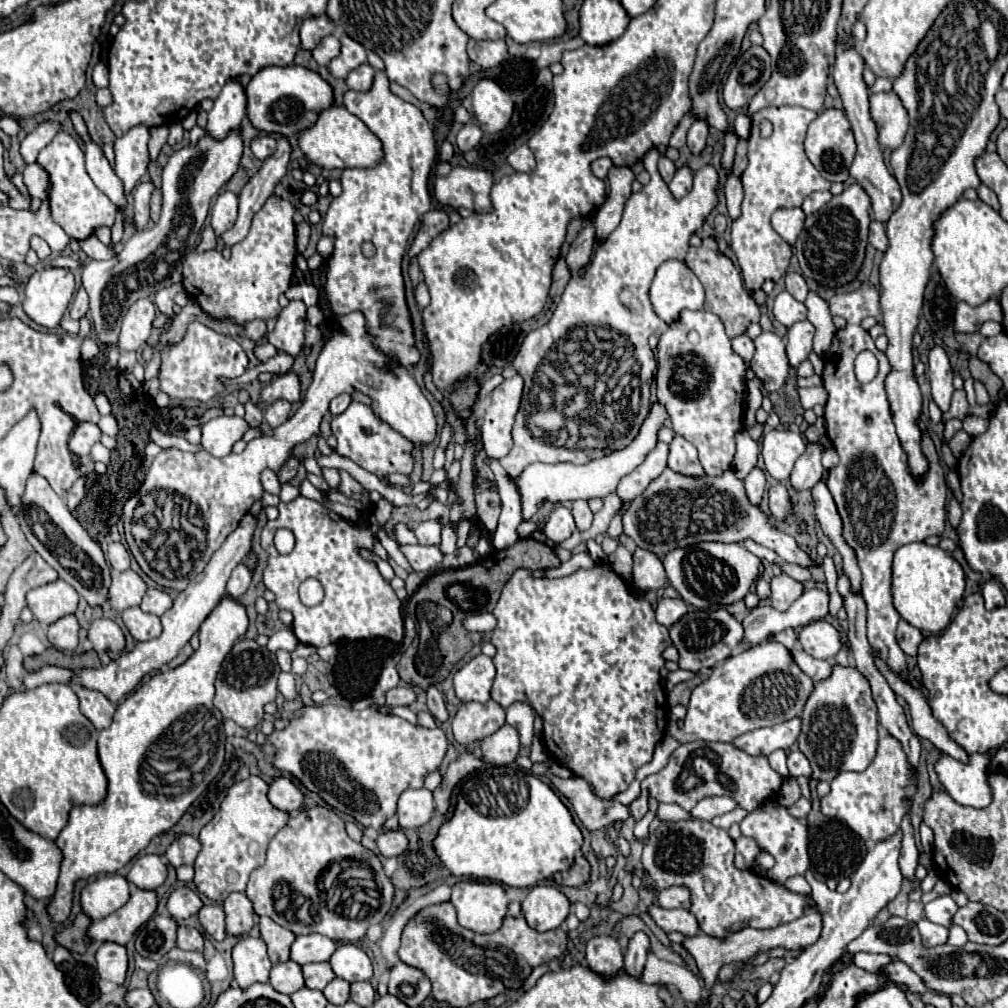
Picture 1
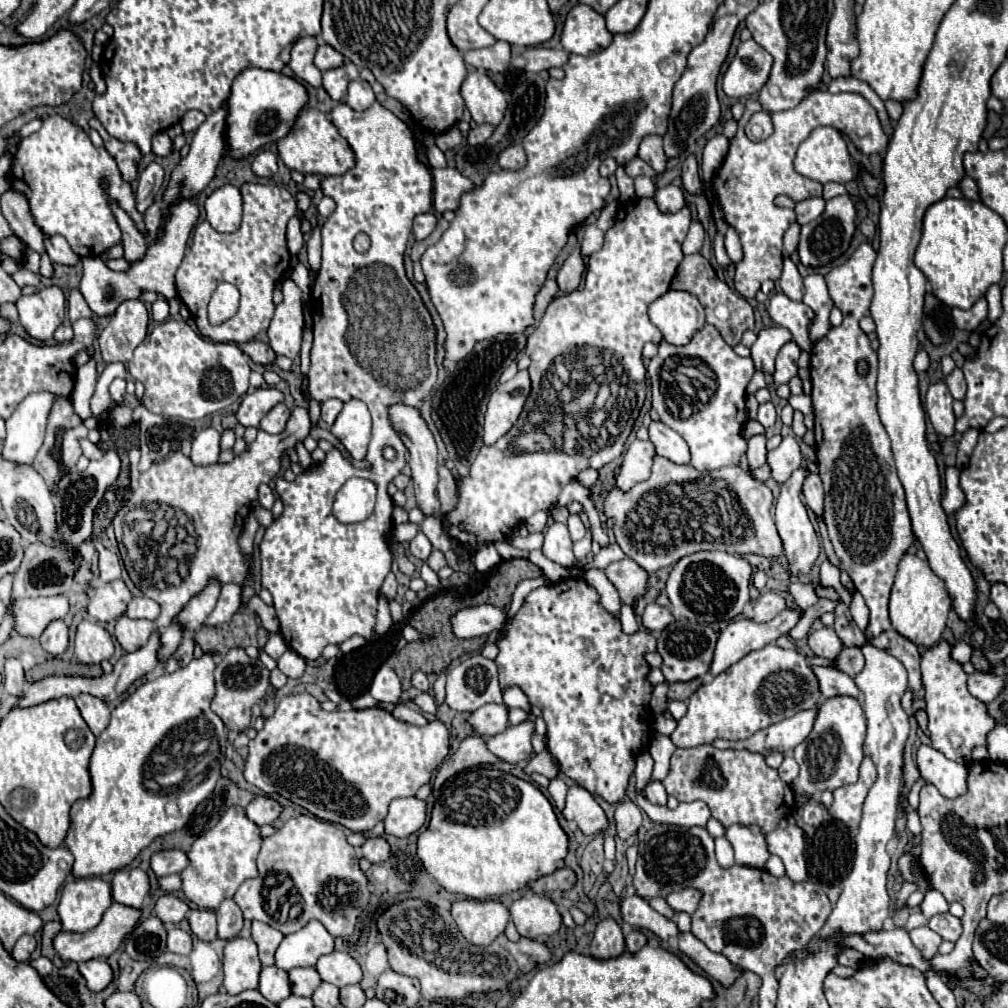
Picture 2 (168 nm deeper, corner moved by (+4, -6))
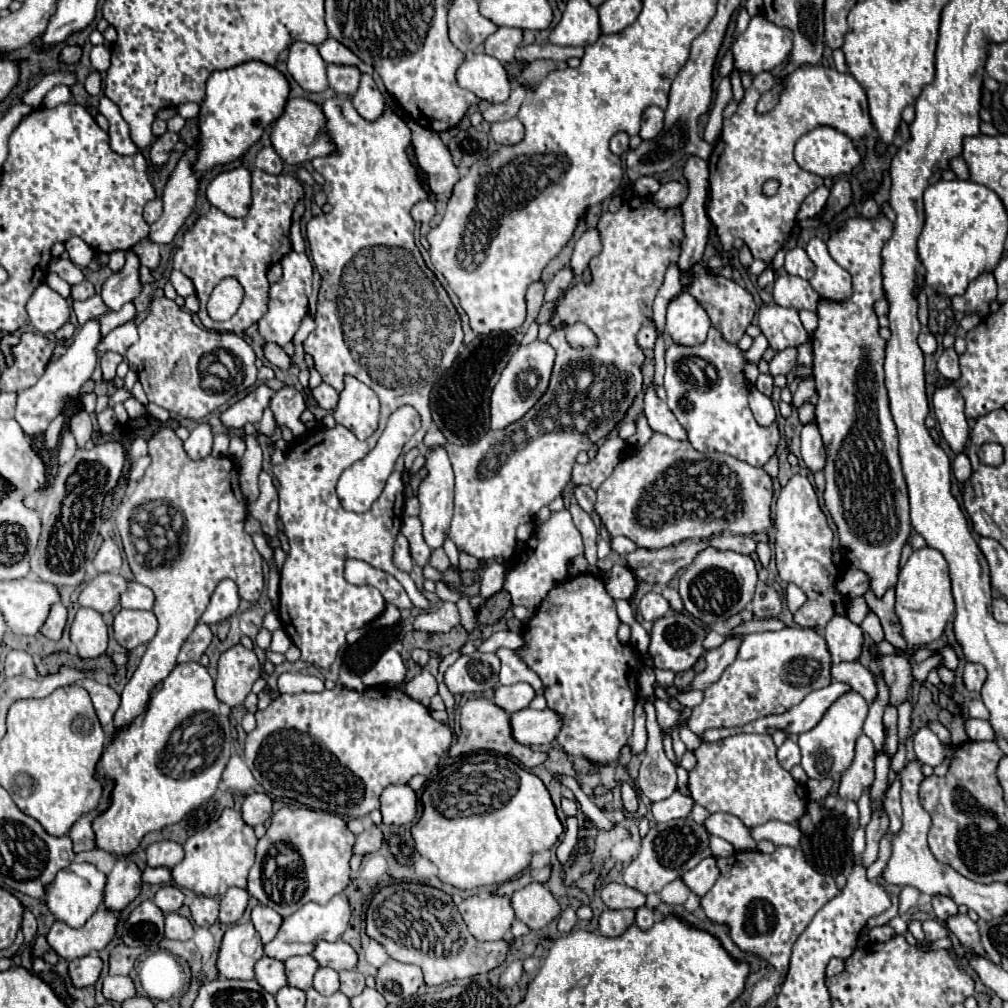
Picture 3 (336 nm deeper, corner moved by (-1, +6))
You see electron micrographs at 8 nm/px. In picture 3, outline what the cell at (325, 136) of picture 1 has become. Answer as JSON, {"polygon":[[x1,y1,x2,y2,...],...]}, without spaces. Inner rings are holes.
{"polygon":[[289,99,285,103,283,115,275,121,271,129,271,145,277,151,277,155,289,165,301,165,305,161,311,161,315,157,323,157,335,151,335,145,329,141,329,135,325,131,325,115,321,107,307,99]]}

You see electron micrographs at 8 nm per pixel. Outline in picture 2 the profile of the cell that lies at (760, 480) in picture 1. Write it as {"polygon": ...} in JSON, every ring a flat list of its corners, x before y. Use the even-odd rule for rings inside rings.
{"polygon":[[756,435,748,441,748,467,750,471,760,469,766,463,766,437,764,435]]}

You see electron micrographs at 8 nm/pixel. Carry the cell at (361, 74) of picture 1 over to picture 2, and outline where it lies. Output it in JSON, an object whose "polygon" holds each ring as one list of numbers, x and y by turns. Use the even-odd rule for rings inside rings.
{"polygon":[[358,79,358,81,350,83,344,101,346,101,352,109,356,109,356,111,364,111,364,109,368,109,368,107,374,103,372,87,368,85,368,81]]}

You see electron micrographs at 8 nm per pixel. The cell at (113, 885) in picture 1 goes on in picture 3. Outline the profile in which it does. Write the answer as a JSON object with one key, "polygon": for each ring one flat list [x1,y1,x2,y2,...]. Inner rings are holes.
{"polygon":[[71,863,69,867,61,869,55,879,45,887,45,905,55,915,57,921,67,923,69,927,83,927,83,923,99,909,103,901,103,887,105,887,105,873,101,873,91,863]]}

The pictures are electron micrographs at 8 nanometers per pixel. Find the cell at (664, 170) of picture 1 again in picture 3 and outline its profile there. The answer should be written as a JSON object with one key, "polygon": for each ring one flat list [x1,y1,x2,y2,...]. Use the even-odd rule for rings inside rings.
{"polygon":[[651,105,645,109,643,117,641,117,641,139,653,139,655,135,659,135,659,131,663,129,663,109]]}

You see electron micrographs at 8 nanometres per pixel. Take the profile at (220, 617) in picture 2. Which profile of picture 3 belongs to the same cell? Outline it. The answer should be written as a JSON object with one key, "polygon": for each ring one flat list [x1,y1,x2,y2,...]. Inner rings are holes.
{"polygon":[[223,579,213,595,211,595,211,601,205,609,205,613,201,615,201,621,207,623,207,625,213,625,213,623,219,623,227,617,231,617,239,607,239,595,237,595,237,585,231,581,231,579]]}

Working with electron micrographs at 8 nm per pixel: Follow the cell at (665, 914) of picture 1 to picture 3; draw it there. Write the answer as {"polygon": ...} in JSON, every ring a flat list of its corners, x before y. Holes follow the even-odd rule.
{"polygon":[[609,883,601,889,601,899,609,909,637,909,645,905,645,895,621,883]]}

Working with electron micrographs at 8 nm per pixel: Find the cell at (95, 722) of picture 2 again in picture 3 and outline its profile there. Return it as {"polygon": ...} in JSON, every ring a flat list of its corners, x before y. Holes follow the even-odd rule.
{"polygon":[[89,677,83,679,81,685,91,695,95,711,97,711,97,717,99,717,103,729,107,733,111,733,111,729,113,729,113,725,111,725,113,723,113,715,115,715,115,711,119,707,119,701,121,701,119,695,109,685,101,685,101,683,97,683,95,679,89,679]]}

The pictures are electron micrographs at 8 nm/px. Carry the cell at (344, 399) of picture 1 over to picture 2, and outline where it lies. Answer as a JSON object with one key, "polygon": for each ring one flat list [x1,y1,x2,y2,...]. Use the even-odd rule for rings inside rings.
{"polygon":[[326,399,322,403,322,419,328,425,332,425,336,421,336,417,338,417,340,411,342,411,342,401,340,399]]}

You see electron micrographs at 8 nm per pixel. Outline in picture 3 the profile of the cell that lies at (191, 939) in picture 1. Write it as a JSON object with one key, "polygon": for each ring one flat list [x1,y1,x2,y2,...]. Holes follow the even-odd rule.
{"polygon":[[169,913,165,915,165,937,167,939,177,939,177,941,187,941,193,937,193,925,189,919]]}

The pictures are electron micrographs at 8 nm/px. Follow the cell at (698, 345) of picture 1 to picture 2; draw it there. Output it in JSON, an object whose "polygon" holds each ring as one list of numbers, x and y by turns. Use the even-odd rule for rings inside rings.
{"polygon":[[706,323,702,331,696,331,690,343,686,345,670,345,662,341,658,345,656,357,648,363,648,375,652,381,652,409,660,415,660,421,670,429,682,435,692,453,692,467,698,471,714,471,726,465,738,465,742,457,742,449,746,449,746,441,742,437,742,429,746,423,746,385,754,375,752,359,738,357,730,345,722,339,720,331]]}

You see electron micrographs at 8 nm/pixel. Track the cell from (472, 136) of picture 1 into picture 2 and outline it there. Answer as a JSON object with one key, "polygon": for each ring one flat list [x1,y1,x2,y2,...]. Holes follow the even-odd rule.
{"polygon":[[478,125,478,127,470,129,470,133,468,133,468,143,470,143,470,145,484,143,484,141,492,135,492,131,494,131,492,125]]}

